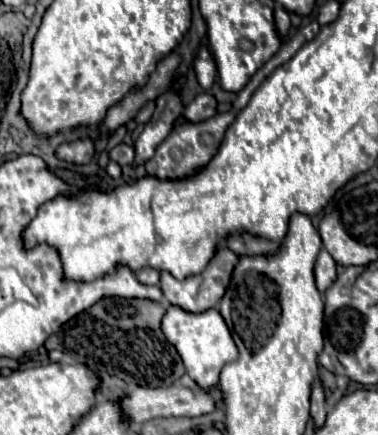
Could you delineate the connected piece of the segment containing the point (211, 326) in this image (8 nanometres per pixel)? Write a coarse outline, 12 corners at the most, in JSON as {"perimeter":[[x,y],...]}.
{"perimeter":[[170,306],[162,332],[188,376],[214,388],[238,348],[216,308]]}

